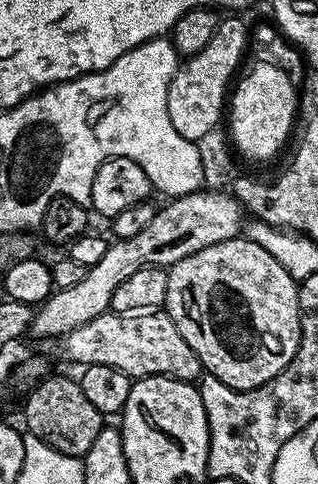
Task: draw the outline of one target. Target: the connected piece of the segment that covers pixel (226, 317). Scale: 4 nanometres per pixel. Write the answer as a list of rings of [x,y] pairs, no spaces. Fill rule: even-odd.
[[[246,236],[201,248],[167,270],[165,309],[206,373],[234,390],[255,390],[294,360],[299,348],[299,286]]]

